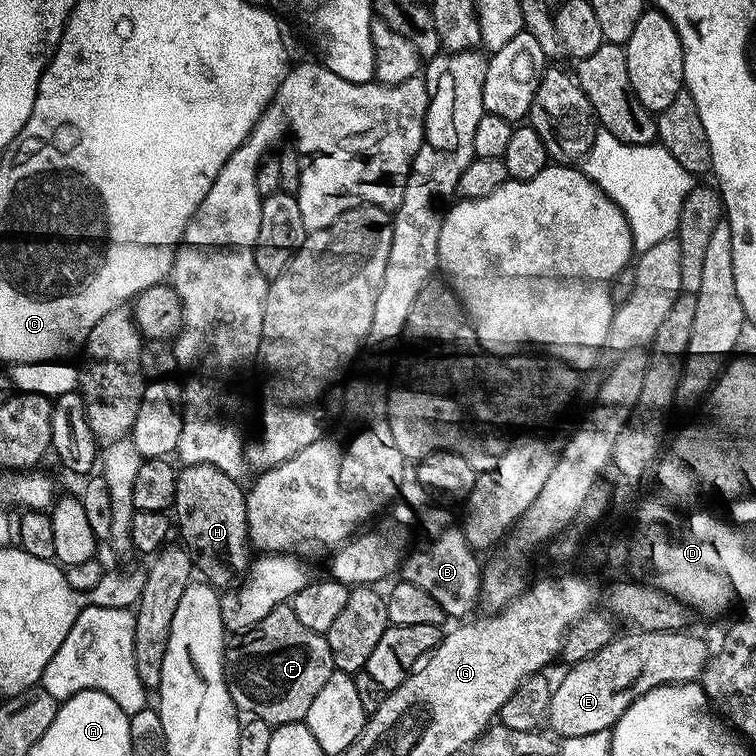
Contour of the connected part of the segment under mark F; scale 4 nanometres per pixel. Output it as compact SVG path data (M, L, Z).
M291 603L280 604L274 610L270 610L270 614L262 618L262 622L229 639L224 650L224 677L228 683L232 703L241 713L248 712L244 714L273 726L303 722L310 705L314 703L314 697L318 695L318 690L326 686L330 674L334 671L334 654L330 654L327 635L302 626Z

